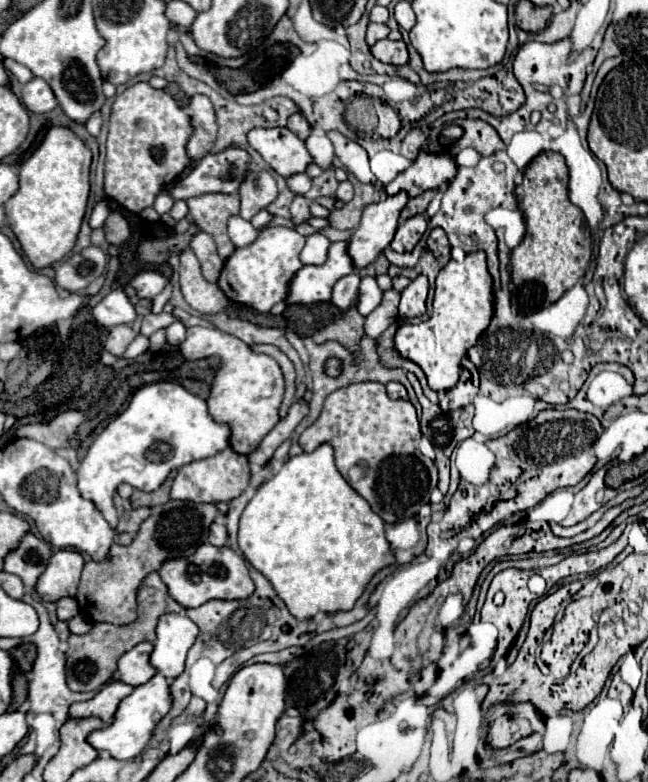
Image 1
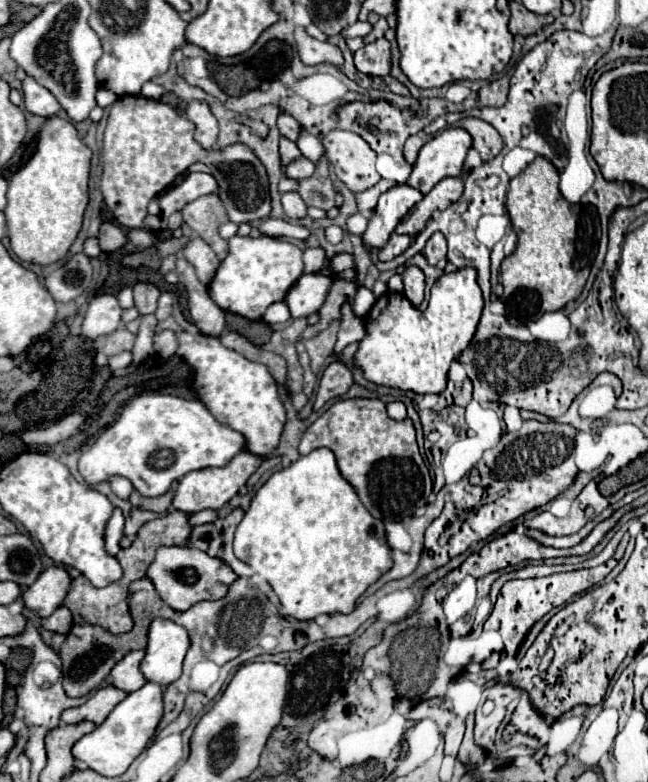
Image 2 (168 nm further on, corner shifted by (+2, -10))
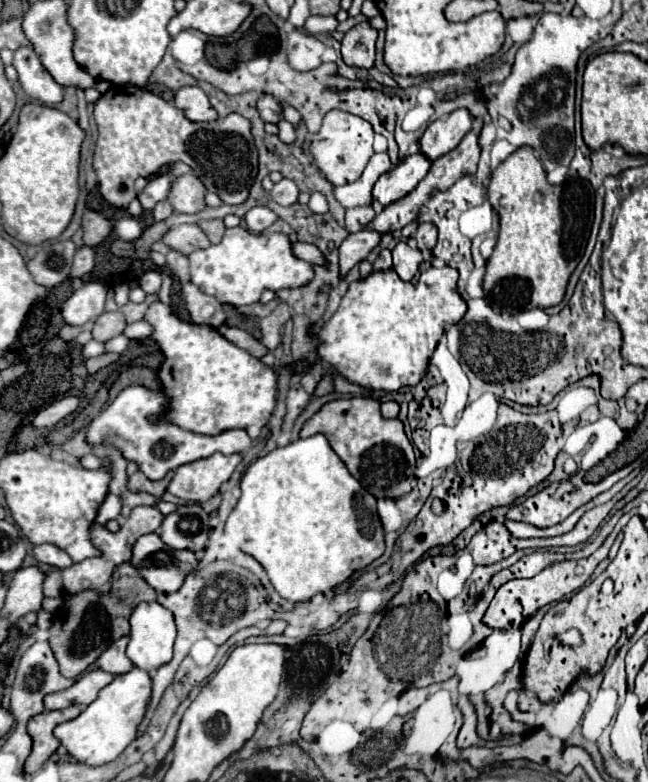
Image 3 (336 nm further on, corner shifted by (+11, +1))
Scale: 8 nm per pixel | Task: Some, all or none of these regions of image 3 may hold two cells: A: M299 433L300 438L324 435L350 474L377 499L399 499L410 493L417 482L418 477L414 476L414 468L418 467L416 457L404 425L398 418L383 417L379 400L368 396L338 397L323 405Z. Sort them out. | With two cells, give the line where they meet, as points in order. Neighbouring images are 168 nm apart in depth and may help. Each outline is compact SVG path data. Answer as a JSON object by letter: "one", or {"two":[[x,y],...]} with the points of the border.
{"A":"one"}

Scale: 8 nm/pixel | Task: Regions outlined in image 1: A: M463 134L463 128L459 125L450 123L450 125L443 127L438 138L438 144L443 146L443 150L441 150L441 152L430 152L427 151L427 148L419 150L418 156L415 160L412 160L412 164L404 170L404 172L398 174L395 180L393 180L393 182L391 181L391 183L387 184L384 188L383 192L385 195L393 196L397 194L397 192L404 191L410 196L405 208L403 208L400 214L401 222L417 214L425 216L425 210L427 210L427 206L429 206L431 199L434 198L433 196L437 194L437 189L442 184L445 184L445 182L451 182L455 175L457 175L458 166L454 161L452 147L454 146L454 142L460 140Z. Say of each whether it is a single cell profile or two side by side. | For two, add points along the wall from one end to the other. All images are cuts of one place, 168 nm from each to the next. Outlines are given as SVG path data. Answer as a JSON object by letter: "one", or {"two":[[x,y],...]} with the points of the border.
{"A":{"two":[[437,188],[426,189],[410,198]]}}

